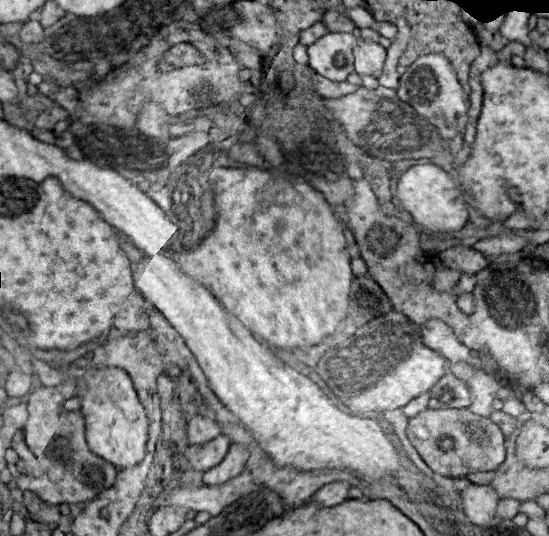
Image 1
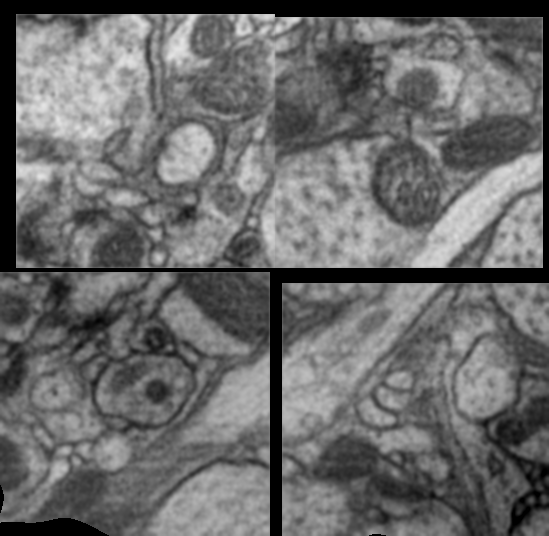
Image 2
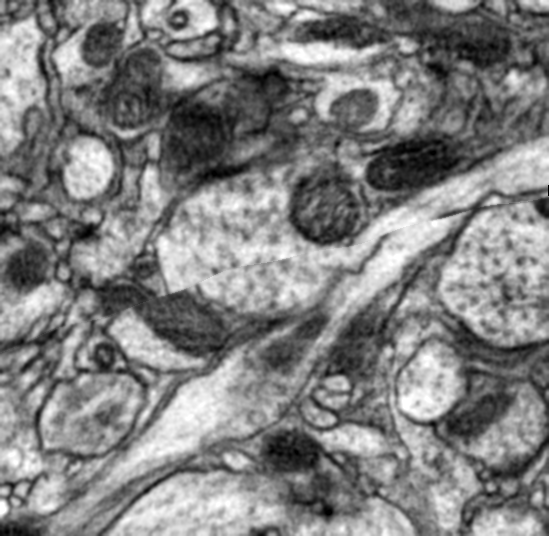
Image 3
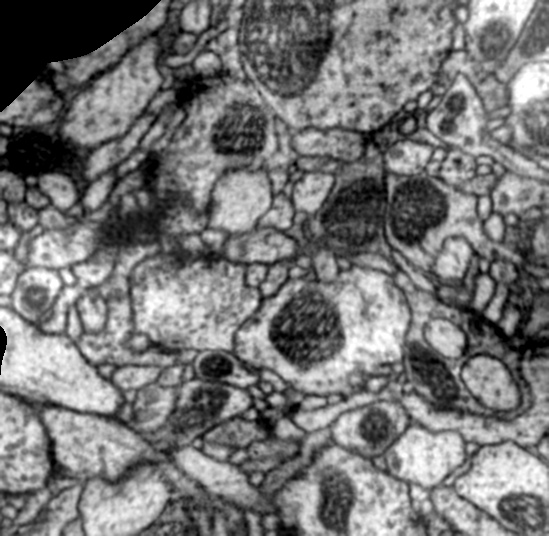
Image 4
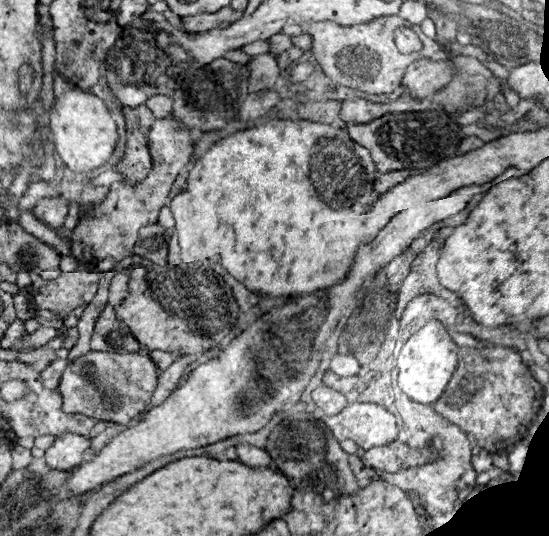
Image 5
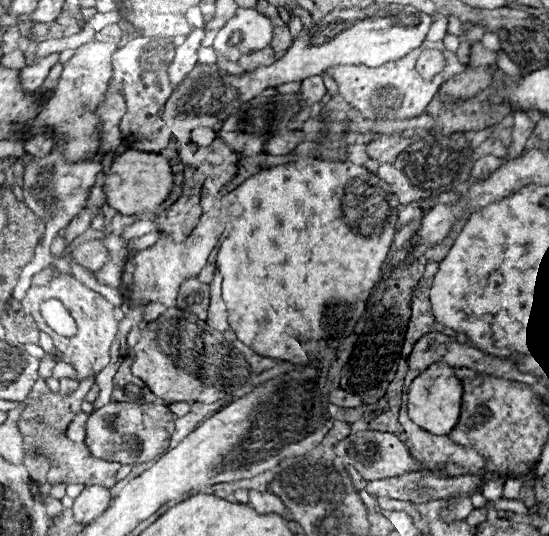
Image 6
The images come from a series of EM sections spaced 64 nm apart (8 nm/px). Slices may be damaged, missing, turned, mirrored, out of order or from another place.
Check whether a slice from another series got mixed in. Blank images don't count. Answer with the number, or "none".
4

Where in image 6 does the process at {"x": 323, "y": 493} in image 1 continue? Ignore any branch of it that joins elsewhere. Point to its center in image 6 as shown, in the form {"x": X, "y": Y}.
{"x": 261, "y": 502}

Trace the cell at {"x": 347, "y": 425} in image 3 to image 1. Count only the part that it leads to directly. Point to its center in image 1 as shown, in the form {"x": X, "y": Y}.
{"x": 214, "y": 499}

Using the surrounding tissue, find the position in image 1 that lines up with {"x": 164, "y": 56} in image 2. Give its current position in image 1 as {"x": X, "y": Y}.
{"x": 466, "y": 106}

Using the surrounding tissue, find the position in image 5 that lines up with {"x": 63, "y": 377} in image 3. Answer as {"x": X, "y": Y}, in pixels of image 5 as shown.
{"x": 80, "y": 356}

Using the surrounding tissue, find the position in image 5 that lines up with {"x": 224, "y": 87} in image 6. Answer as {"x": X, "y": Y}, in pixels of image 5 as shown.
{"x": 172, "y": 48}

